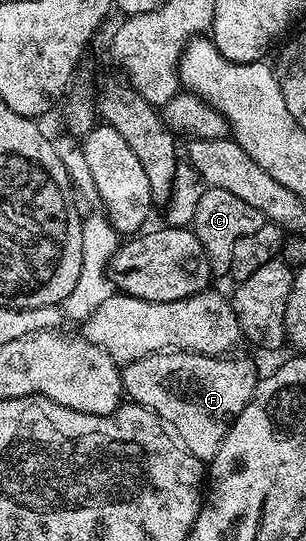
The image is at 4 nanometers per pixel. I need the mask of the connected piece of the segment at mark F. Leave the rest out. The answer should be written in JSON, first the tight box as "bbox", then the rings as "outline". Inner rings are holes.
{"bbox":[121,353,260,463],"outline":[[[150,353],[121,366],[125,396],[161,417],[183,447],[203,463],[213,461],[230,424],[244,411],[260,380],[250,361],[233,361],[233,356],[209,357],[199,353]]]}

